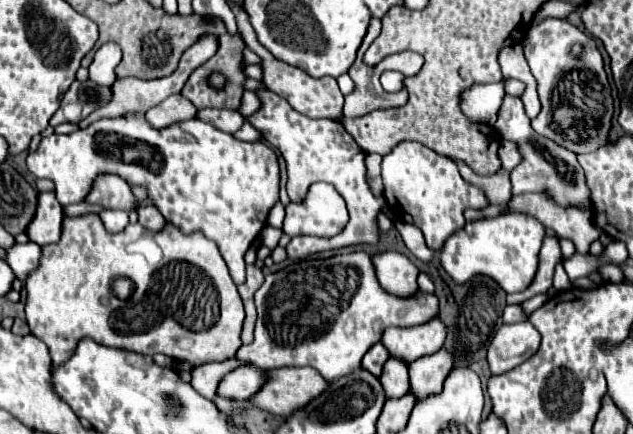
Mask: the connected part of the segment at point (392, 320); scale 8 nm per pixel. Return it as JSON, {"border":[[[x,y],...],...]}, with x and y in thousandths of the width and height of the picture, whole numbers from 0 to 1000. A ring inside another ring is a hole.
{"border":[[[577,581],[539,585],[501,613],[485,613],[485,618],[479,618],[476,608],[466,613],[460,608],[441,627],[422,631],[415,659],[403,677],[403,705],[406,705],[406,747],[409,747],[403,751],[403,783],[393,797],[381,797],[371,820],[415,853],[431,853],[447,843],[491,843],[517,880],[526,880],[564,853],[570,843],[570,825],[589,793],[602,783],[608,756],[665,751],[690,733],[694,724],[694,696],[687,677],[659,673],[652,687],[640,687],[640,691],[608,677],[592,641],[589,604]]]}

